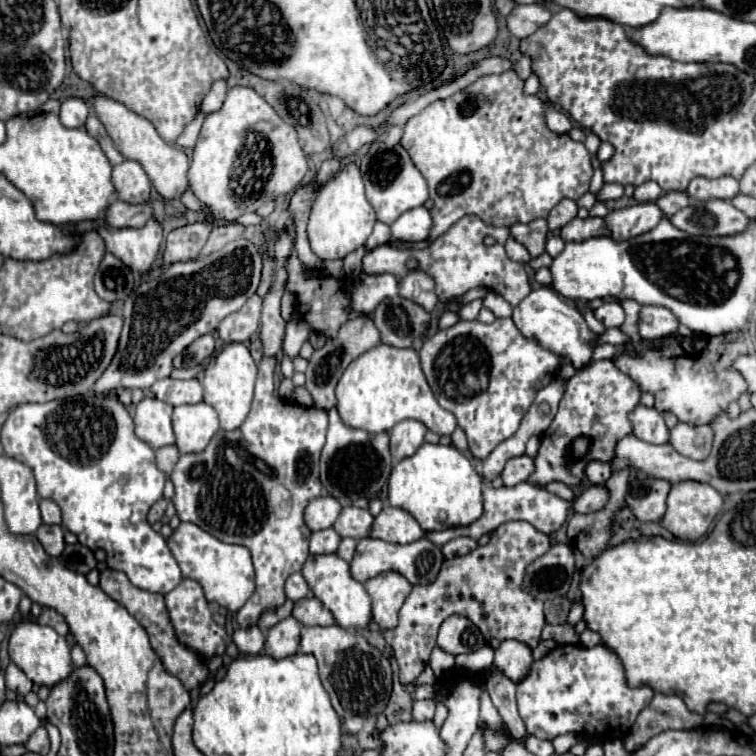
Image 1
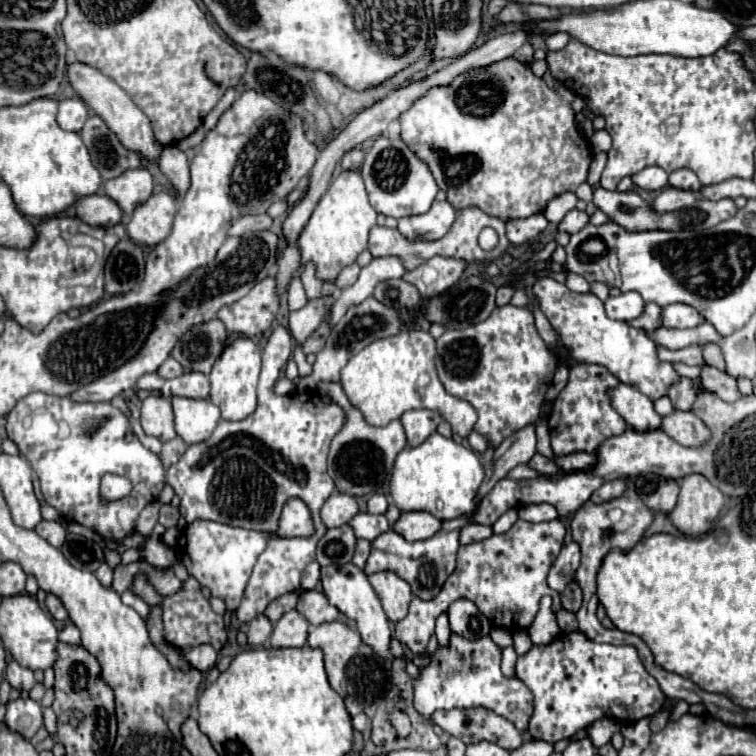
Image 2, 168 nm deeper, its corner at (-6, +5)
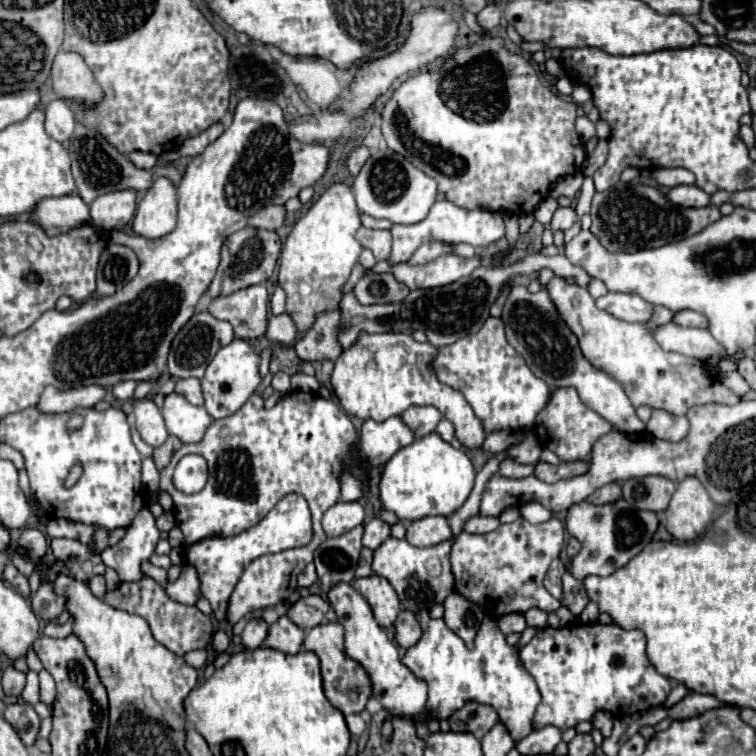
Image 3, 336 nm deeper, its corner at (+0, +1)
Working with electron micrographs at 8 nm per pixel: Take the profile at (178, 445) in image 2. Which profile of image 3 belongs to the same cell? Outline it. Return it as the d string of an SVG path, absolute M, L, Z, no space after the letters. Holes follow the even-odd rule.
M169 436L169 438L167 438L167 442L165 442L163 446L159 446L159 448L155 448L155 450L153 450L155 466L157 466L159 470L163 470L163 468L171 462L171 456L173 456L181 446L183 446L183 444L181 444L181 440L179 440L177 436Z

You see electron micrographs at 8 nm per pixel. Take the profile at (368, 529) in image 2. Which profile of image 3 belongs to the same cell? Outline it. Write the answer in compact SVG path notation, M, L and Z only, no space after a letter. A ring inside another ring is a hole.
M379 518L369 520L363 528L365 528L365 532L363 532L363 546L371 548L371 550L375 550L383 540L387 540L391 536L391 532L389 532L391 526L387 522L379 520Z

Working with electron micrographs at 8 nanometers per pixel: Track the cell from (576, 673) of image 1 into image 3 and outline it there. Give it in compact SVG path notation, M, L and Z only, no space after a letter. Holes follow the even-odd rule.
M571 624L567 628L545 628L539 630L533 640L519 652L521 666L533 676L539 692L541 702L537 706L533 728L541 730L545 726L555 726L561 732L567 728L575 728L583 720L593 720L595 712L605 710L611 712L615 718L629 716L635 712L645 712L655 706L663 706L667 694L671 692L669 678L661 676L649 662L645 654L645 634L641 630L623 630L615 624L601 626L601 624Z

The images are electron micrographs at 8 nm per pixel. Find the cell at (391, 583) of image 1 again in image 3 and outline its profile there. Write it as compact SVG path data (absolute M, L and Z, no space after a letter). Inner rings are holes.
M367 576L367 578L357 578L353 582L353 588L363 594L363 598L369 602L375 620L381 628L389 628L393 626L393 622L397 620L397 614L401 610L397 592L393 590L393 586L381 578L381 576Z

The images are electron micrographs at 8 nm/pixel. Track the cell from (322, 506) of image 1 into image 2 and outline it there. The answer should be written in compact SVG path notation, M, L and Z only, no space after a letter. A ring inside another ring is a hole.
M333 492L321 508L321 520L327 528L339 528L343 524L349 524L357 512L359 512L359 504L353 496Z

